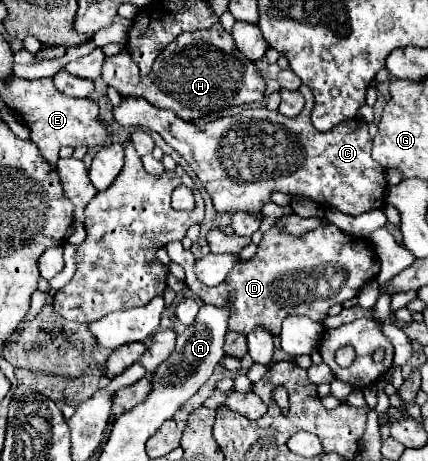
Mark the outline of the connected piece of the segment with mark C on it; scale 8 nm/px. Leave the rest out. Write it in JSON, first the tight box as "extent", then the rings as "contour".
{"extent":[114,84,386,214],"contour":[[[302,84],[300,94],[306,104],[298,118],[284,118],[276,110],[268,108],[248,108],[236,116],[218,118],[212,122],[196,124],[178,118],[172,110],[162,110],[148,104],[144,98],[124,98],[120,106],[114,108],[114,120],[122,126],[134,126],[142,130],[158,132],[194,170],[198,180],[204,184],[218,212],[236,212],[236,210],[262,210],[266,202],[270,202],[272,192],[284,192],[300,198],[308,198],[318,202],[320,206],[334,206],[344,214],[364,214],[368,210],[384,208],[386,202],[386,172],[384,168],[372,160],[370,148],[372,138],[368,134],[368,124],[362,118],[352,118],[348,122],[340,122],[328,132],[314,130],[310,122],[310,110],[314,106],[312,92]]]}

